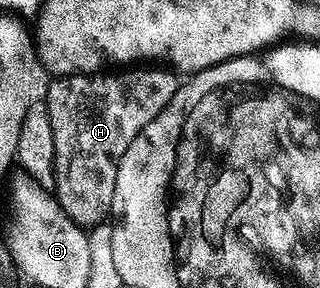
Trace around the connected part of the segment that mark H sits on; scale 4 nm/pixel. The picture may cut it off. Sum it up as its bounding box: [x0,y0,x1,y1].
[43,67,179,227]

